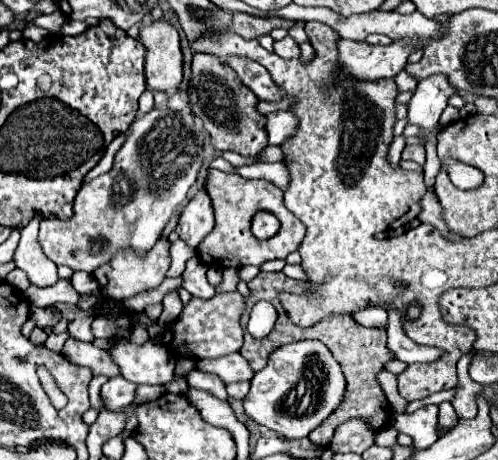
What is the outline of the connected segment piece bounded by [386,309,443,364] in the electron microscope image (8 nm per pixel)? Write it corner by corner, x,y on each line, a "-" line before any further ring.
389,309
387,313
393,313
393,317
388,318
387,326
387,346
389,350
397,356
397,360
403,360
407,364
413,362
431,362
439,360
443,356
441,348
429,348
429,346
419,346
413,340
407,340
407,334
402,328
402,314
399,310

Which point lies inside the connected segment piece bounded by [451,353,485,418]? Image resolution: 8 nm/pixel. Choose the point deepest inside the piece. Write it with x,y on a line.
465,400

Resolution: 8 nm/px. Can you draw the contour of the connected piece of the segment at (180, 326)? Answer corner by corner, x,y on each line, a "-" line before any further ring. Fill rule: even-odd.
239,292
215,294
211,300
191,298
191,302
183,308
181,316
173,324
173,340
169,342
171,352
187,354
197,360
201,358
217,358
231,352
239,352
244,341
244,330
239,322
239,312
243,312
243,296

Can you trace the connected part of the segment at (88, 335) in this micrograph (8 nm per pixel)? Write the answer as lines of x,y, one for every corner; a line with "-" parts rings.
79,310
77,316
69,322
69,334
83,340
83,342
93,342
93,332
91,332
91,322
95,318
95,312
91,310

